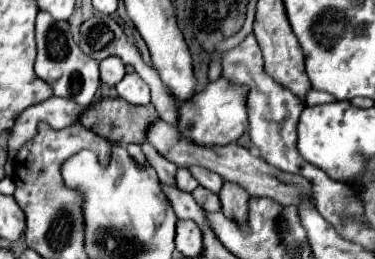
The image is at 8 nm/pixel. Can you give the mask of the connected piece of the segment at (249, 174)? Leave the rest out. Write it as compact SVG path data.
M157 119L155 123L151 123L147 127L147 143L151 143L165 159L173 161L177 167L189 167L189 165L201 165L209 171L219 173L225 181L235 181L237 185L241 185L251 197L269 197L281 205L295 205L295 201L299 201L299 197L307 197L309 201L313 201L313 183L305 177L293 175L293 173L285 173L279 171L271 165L267 165L265 161L261 161L261 157L253 155L249 149L231 143L231 145L195 145L193 141L187 141L185 137L179 135L179 129Z

